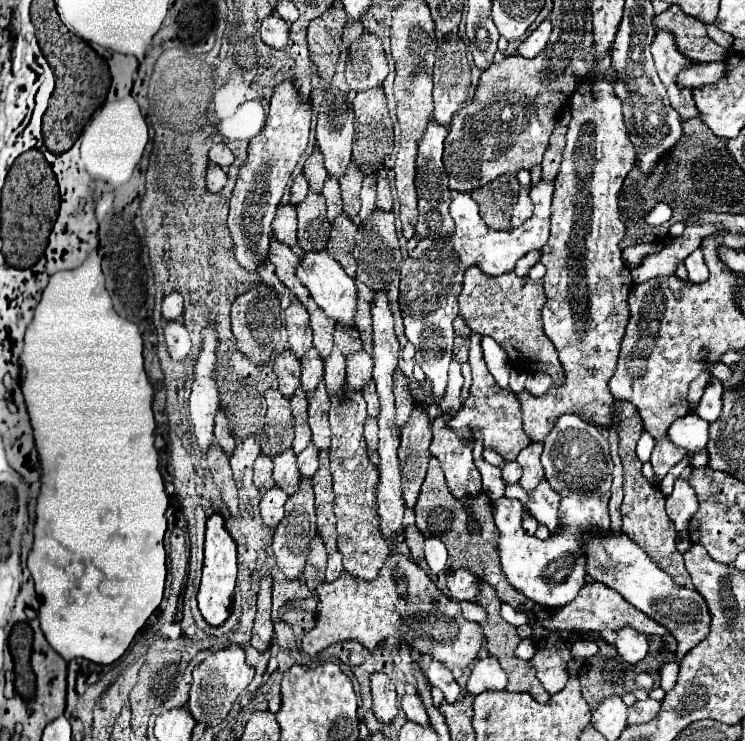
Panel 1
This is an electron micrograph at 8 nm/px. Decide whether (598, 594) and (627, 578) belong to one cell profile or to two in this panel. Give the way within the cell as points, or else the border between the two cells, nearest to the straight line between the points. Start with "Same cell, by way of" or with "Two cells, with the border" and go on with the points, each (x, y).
Two cells, with the border (595, 581), (603, 583), (609, 588), (614, 588), (637, 610), (641, 610), (641, 612), (650, 616), (655, 622), (664, 626), (668, 632)

